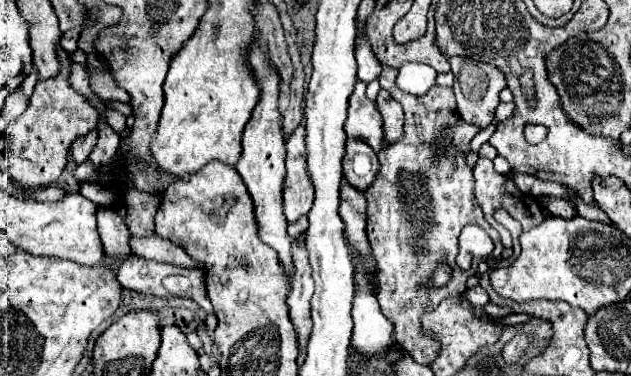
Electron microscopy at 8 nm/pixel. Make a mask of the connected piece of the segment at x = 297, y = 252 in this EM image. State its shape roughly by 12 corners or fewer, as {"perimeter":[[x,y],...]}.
{"perimeter":[[294,242],[290,296],[298,350],[306,350],[312,332],[312,268],[306,248]]}

